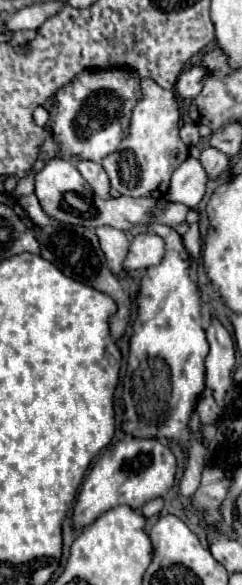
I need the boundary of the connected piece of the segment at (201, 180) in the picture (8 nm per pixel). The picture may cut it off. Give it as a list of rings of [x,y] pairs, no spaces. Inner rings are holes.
[[[186,158],[172,174],[166,192],[168,202],[180,202],[188,208],[196,208],[204,196],[208,176],[196,158]]]

